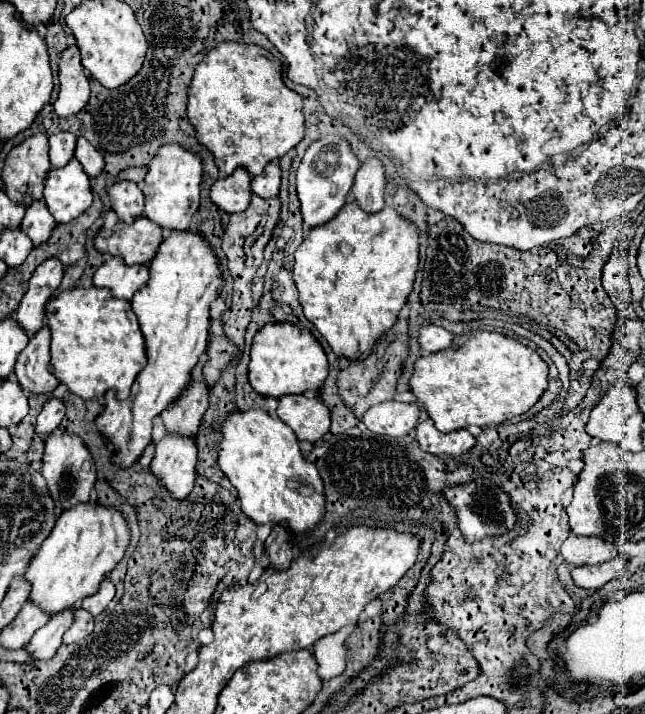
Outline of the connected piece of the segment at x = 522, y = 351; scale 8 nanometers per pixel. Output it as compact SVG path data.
M472 332L454 348L422 356L414 364L410 388L442 432L468 426L498 426L528 412L548 388L548 364L536 350L498 332Z

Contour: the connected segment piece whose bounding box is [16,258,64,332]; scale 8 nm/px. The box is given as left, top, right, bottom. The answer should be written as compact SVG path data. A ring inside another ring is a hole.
M48 258L44 260L34 272L32 278L28 280L28 290L22 296L22 302L16 310L16 320L20 326L28 332L38 332L44 316L44 306L50 300L52 292L60 284L64 274L64 264L58 258Z

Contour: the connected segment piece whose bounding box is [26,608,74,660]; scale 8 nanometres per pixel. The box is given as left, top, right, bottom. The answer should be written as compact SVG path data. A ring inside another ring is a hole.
M64 610L64 614L54 614L46 626L42 626L40 630L36 630L36 634L32 636L32 640L28 642L28 652L36 658L36 660L48 660L56 654L56 650L62 644L62 636L64 632L70 628L72 624L72 610Z

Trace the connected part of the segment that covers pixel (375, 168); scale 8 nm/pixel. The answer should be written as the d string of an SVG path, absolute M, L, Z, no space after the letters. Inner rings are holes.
M370 156L360 166L354 186L352 198L366 212L378 212L384 206L384 186L386 186L386 168L384 162L376 156Z

